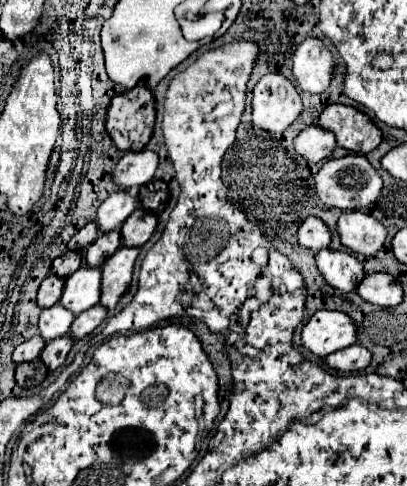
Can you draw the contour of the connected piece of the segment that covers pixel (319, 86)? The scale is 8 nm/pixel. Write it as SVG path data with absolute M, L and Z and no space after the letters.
M319 38L303 40L293 54L293 76L301 90L311 94L323 94L335 70L335 58Z

